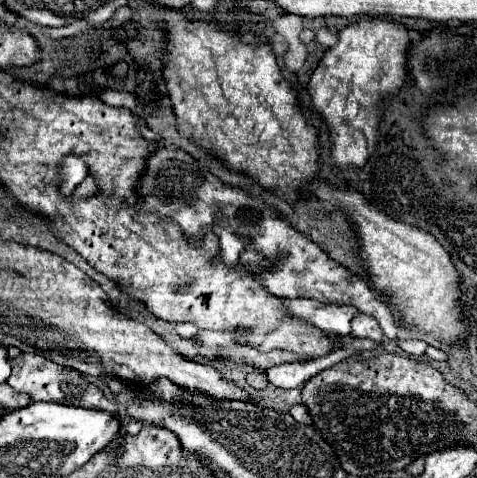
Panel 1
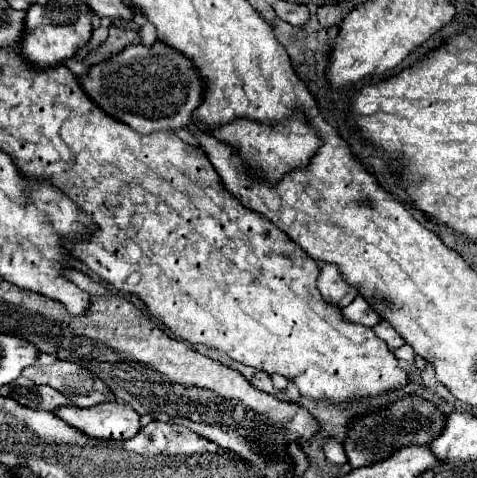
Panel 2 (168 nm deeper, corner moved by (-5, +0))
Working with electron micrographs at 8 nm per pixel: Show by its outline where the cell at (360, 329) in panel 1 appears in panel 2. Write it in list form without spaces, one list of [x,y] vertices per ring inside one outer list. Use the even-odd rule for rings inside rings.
[[[382,320],[380,324],[376,324],[374,328],[372,328],[386,344],[388,344],[388,348],[390,350],[394,350],[394,348],[400,348],[400,346],[404,346],[404,340],[402,340],[402,336],[386,322],[386,320]]]

